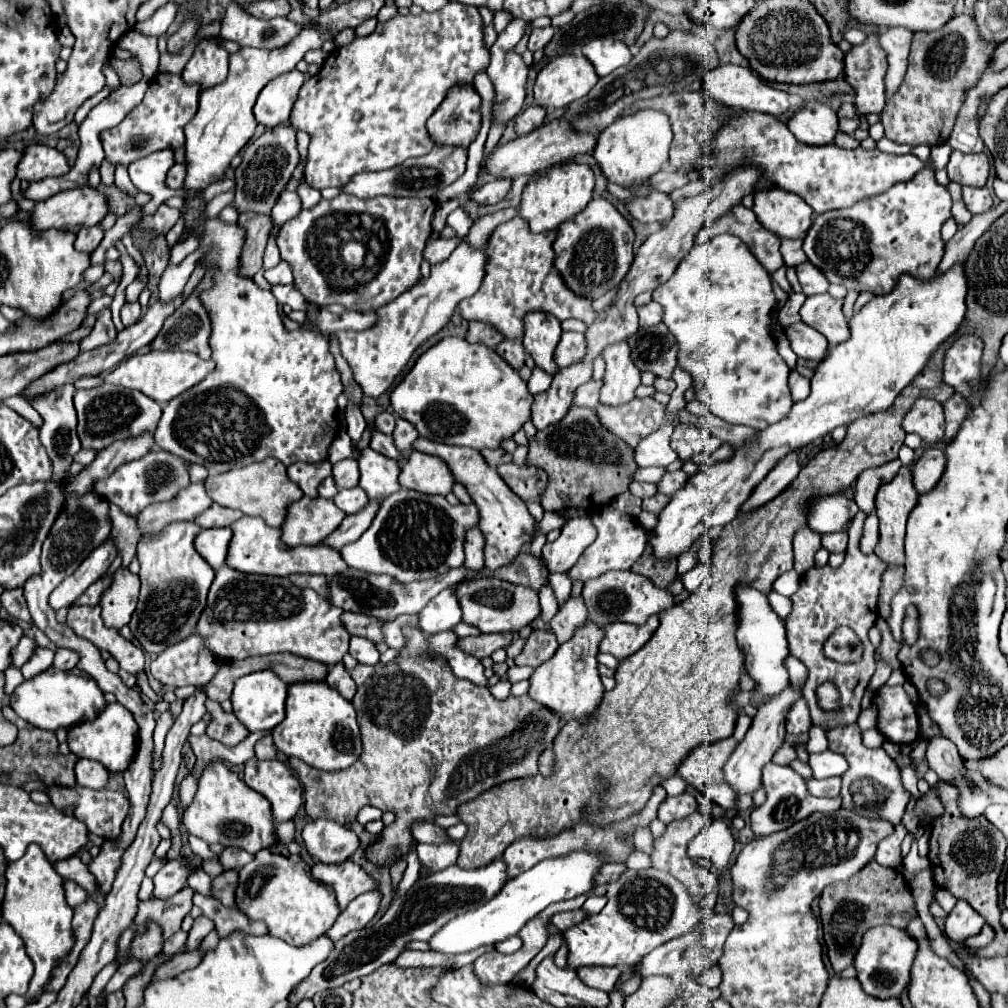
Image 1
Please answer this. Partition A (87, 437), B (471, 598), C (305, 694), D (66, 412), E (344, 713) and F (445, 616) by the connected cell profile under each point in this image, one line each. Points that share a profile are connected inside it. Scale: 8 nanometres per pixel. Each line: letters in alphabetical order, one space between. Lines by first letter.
A
B
C E
D
F

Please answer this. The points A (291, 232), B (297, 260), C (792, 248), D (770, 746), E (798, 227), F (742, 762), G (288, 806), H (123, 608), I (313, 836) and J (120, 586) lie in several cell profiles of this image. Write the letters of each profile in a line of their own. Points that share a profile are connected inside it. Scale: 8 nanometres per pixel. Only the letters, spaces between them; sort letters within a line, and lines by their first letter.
A B
C
D F
E
G
H J
I

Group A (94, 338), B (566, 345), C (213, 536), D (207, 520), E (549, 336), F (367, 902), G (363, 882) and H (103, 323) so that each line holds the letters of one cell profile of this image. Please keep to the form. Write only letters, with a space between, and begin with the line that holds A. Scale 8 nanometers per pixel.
A H
B
C
D
E
F
G

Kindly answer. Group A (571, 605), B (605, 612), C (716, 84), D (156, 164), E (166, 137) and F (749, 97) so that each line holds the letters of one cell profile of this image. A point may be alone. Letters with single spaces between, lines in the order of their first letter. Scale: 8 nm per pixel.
A
B
C F
D
E

